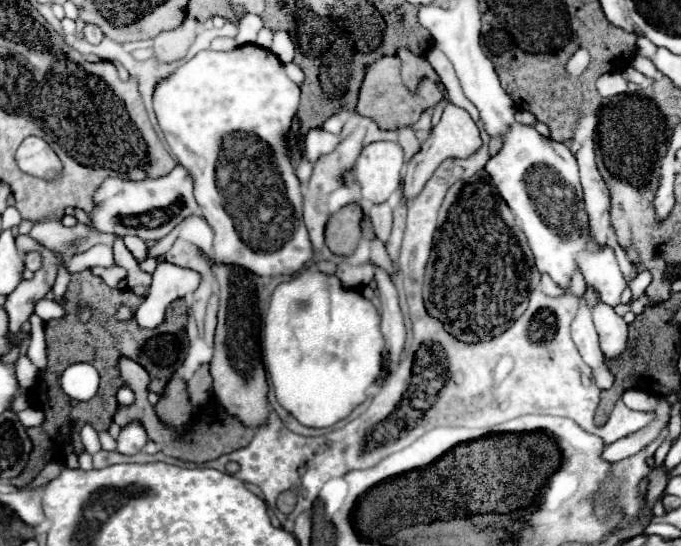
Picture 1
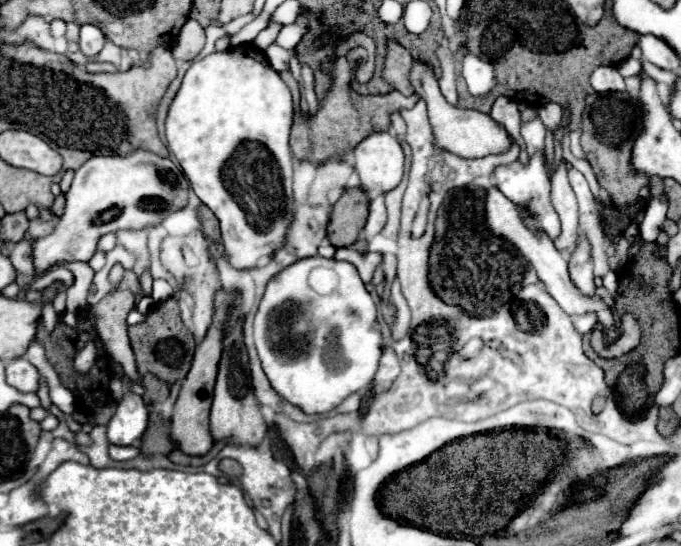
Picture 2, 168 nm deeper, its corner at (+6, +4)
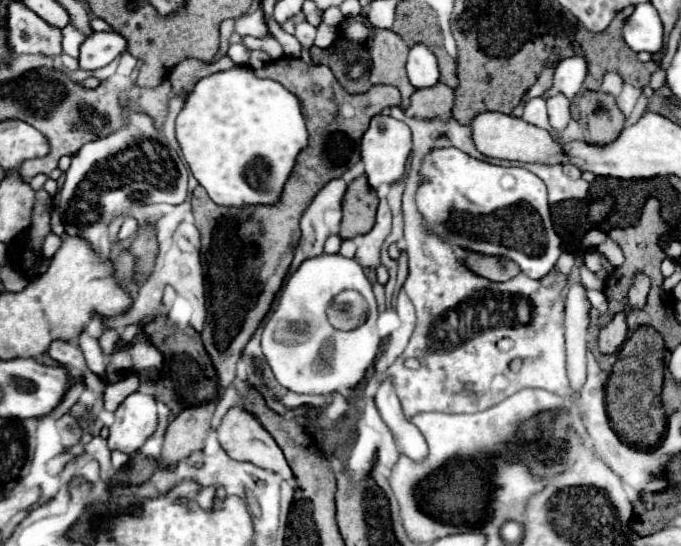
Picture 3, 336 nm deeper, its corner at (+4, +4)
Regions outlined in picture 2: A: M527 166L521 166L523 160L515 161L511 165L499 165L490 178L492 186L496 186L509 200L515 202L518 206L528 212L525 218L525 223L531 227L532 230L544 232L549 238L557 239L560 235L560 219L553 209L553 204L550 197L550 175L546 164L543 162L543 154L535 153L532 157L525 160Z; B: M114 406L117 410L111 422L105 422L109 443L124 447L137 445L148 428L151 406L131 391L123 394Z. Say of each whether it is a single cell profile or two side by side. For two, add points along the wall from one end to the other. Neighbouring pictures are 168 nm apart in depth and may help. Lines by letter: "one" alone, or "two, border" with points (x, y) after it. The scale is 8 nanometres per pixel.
A: one
B: one

